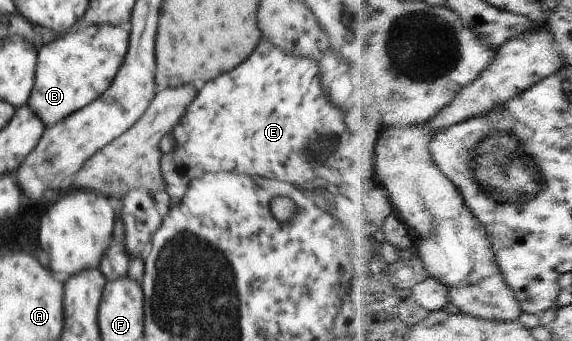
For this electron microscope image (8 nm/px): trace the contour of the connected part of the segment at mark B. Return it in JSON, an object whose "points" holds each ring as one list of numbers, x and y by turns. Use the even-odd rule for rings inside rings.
{"points":[[91,25,75,33,59,35,38,51,35,79,27,107,46,128,87,107,111,87,123,60,127,59,127,45,129,31,113,25]]}

